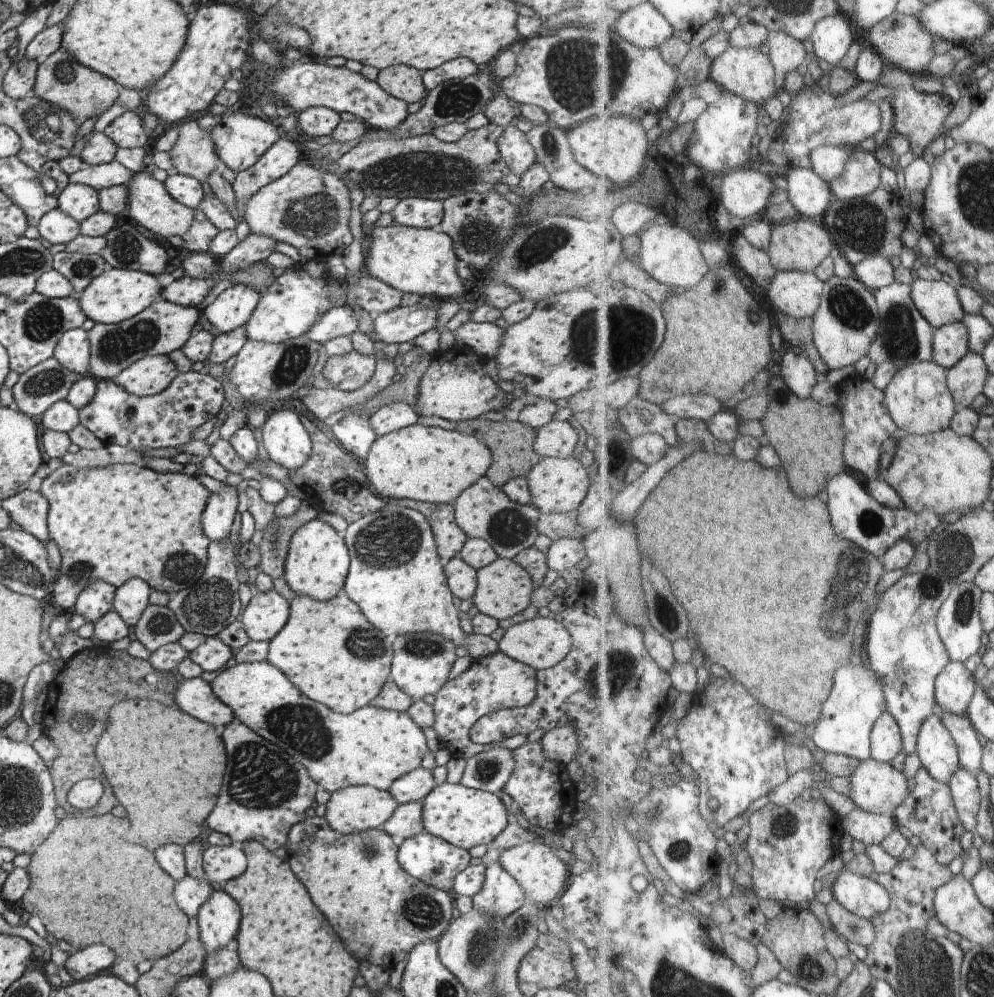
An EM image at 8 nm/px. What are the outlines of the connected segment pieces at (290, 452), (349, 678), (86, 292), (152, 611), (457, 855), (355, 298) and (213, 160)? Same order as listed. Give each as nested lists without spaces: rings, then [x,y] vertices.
[[[278,408],[269,413],[261,430],[261,438],[270,460],[287,471],[301,467],[313,447],[300,416],[289,409]]]
[[[344,590],[332,600],[317,601],[309,596],[297,596],[289,603],[290,614],[286,624],[269,641],[266,661],[277,666],[294,686],[310,700],[322,702],[334,712],[347,715],[370,704],[380,694],[389,679],[393,657],[393,637],[382,634],[366,620],[360,607],[347,597]]]
[[[111,267],[99,274],[77,297],[80,308],[90,320],[102,324],[116,324],[132,318],[160,298],[162,287],[158,276],[142,271]]]
[[[149,604],[135,624],[134,632],[137,640],[154,652],[161,646],[178,643],[185,628],[170,607]]]
[[[426,830],[405,841],[400,841],[398,845],[398,862],[411,877],[447,893],[452,893],[456,875],[470,865],[471,856],[466,849],[454,846]]]
[[[365,273],[359,281],[347,287],[347,304],[358,304],[374,316],[400,307],[403,296],[400,290]]]
[[[194,120],[178,125],[178,129],[178,139],[167,152],[173,164],[172,169],[181,175],[206,182],[214,171],[223,167],[209,131],[200,129]]]

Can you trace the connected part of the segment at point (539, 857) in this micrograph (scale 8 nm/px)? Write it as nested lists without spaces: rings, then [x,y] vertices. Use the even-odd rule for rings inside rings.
[[[537,839],[506,848],[501,851],[499,857],[499,865],[522,887],[526,902],[537,903],[543,908],[554,903],[566,890],[570,877],[567,871],[568,864],[558,859],[550,849]]]

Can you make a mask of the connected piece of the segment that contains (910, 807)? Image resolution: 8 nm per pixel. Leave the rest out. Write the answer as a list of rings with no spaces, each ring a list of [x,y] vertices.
[[[926,767],[915,776],[916,786],[911,797],[896,811],[900,826],[904,825],[928,845],[945,865],[952,864],[960,854],[966,852],[962,836],[967,826],[960,818],[957,800],[951,783],[938,780]]]

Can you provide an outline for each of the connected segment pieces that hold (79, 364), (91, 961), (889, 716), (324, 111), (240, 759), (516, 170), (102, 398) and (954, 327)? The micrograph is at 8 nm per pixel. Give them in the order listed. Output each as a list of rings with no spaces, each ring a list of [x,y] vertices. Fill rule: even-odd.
[[[81,327],[67,330],[55,346],[53,357],[64,368],[80,376],[88,374],[90,349],[87,332]]]
[[[98,943],[71,952],[64,966],[73,981],[81,981],[110,968],[116,960],[116,953],[108,945]]]
[[[890,712],[884,713],[873,732],[873,758],[892,762],[905,750],[905,740],[900,721]]]
[[[310,107],[296,116],[299,132],[310,138],[331,135],[342,122],[340,113],[328,107]]]
[[[229,722],[223,734],[228,752],[226,774],[218,802],[206,823],[217,833],[228,835],[235,845],[252,839],[274,852],[285,846],[291,828],[306,818],[306,810],[312,806],[320,786],[300,762],[288,762],[286,752],[242,722]]]
[[[515,121],[505,126],[503,133],[498,137],[497,147],[500,156],[516,176],[525,173],[537,160],[535,148],[526,134],[516,127]]]
[[[205,371],[178,373],[158,394],[139,397],[114,381],[97,380],[95,397],[79,410],[79,422],[103,443],[130,448],[184,446],[193,439],[193,430],[217,417],[227,403],[221,380]]]
[[[966,321],[939,328],[935,338],[936,358],[946,368],[954,368],[972,351],[970,327]]]

